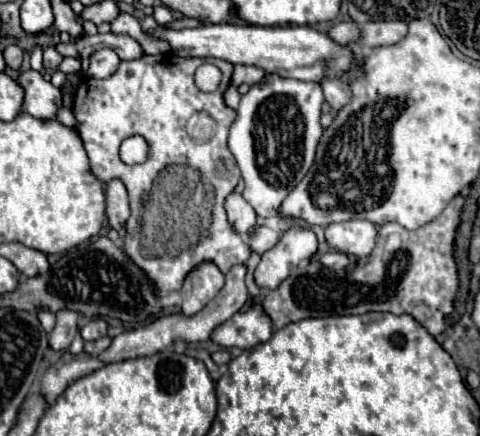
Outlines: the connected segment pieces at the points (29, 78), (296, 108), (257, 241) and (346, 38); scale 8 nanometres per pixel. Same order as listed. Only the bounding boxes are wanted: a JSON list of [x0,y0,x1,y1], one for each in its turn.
[[17,69,61,119],[229,75,325,217],[247,227,281,253],[329,21,361,45]]

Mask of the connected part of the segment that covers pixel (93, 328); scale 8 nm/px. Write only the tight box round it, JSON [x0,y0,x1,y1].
[81,319,107,341]

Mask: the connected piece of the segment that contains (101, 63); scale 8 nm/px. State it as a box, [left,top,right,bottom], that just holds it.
[87,48,119,77]

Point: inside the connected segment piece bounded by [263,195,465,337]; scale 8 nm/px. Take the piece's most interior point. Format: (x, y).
(413, 272)

